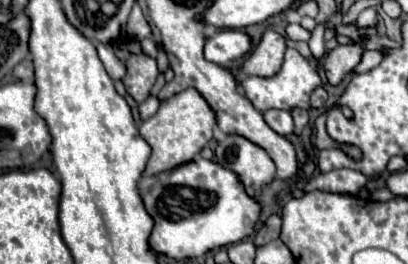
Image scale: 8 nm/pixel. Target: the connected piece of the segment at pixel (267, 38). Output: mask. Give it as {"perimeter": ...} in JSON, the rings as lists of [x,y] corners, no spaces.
{"perimeter":[[[264,31],[258,45],[250,53],[250,57],[244,61],[240,71],[244,75],[260,75],[260,77],[272,77],[284,59],[286,41],[276,31]]]}

